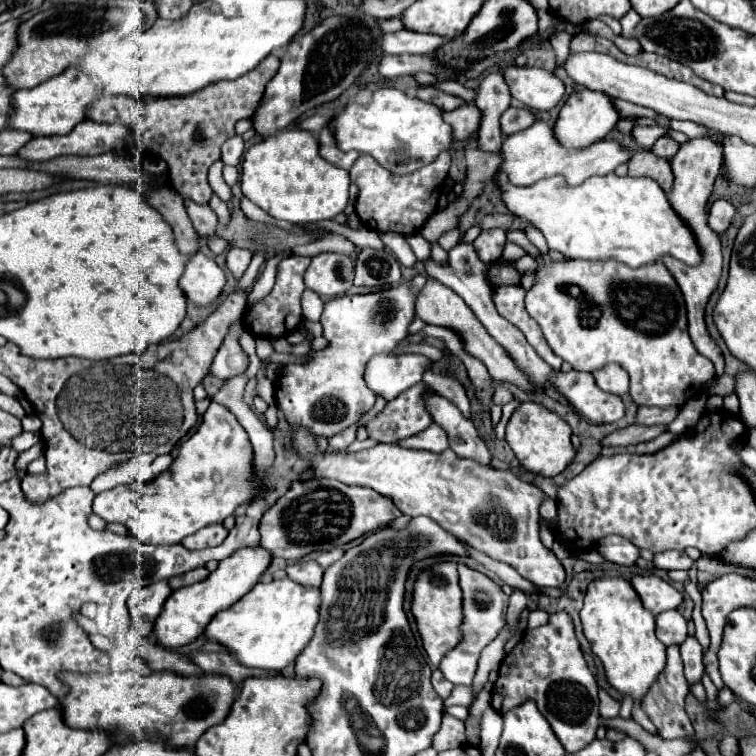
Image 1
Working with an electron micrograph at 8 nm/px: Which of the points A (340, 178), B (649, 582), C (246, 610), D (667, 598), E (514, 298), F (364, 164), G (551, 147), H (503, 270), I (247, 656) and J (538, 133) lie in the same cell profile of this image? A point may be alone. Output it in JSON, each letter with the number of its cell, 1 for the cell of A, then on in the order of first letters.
{"A":1,"B":2,"C":3,"D":2,"E":4,"F":5,"G":6,"H":7,"I":3,"J":6}

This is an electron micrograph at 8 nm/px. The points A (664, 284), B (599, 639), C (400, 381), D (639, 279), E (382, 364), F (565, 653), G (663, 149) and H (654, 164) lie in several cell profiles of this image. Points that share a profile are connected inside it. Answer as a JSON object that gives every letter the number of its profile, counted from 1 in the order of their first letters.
{"A":1,"B":2,"C":3,"D":1,"E":3,"F":4,"G":5,"H":6}

